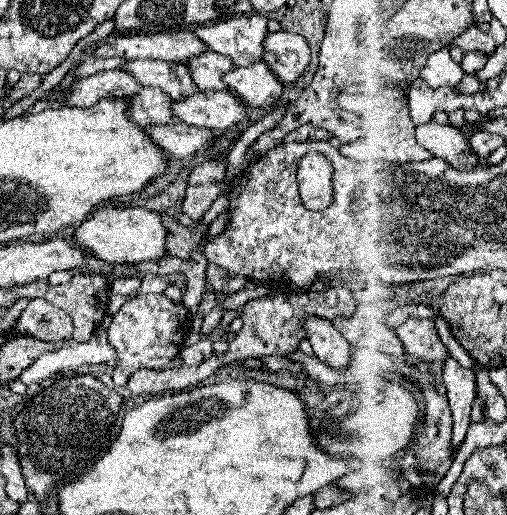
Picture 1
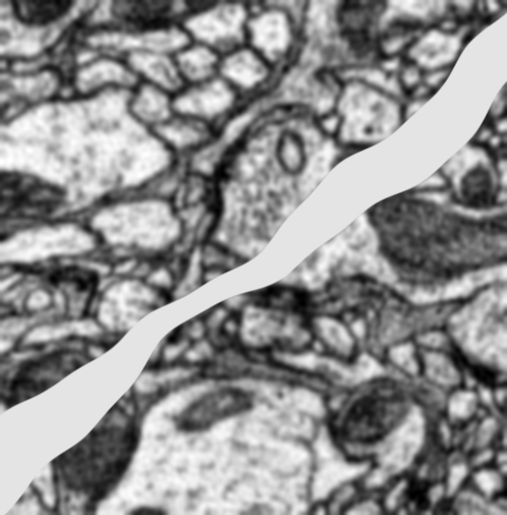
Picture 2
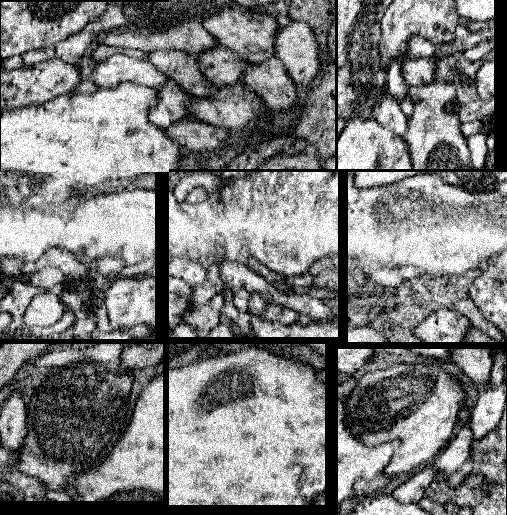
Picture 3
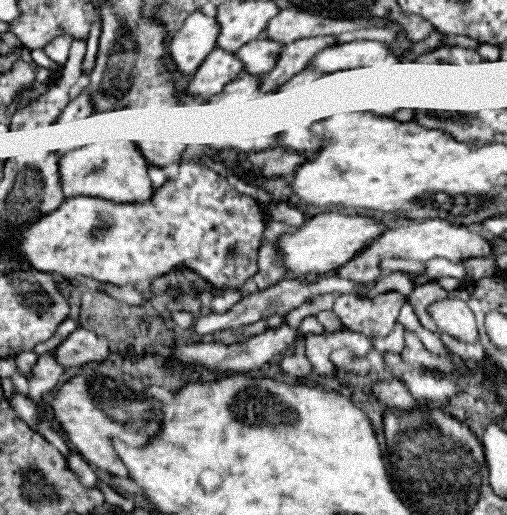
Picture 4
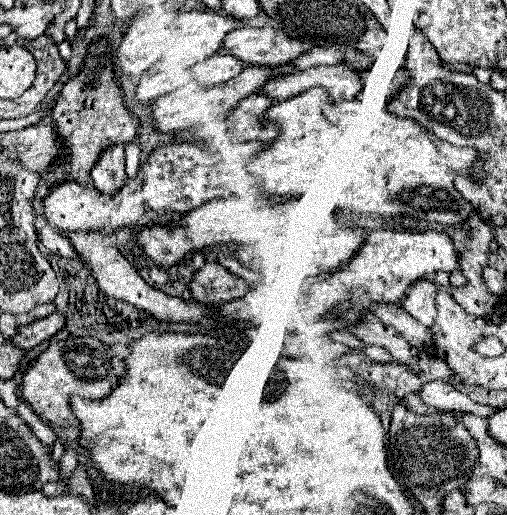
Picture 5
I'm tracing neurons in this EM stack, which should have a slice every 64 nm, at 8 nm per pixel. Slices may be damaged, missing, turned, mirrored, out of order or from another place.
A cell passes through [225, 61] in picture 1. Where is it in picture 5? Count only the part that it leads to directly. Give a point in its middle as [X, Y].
[220, 68]

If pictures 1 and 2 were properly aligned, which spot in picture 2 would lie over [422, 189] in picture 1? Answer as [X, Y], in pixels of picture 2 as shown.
[434, 216]

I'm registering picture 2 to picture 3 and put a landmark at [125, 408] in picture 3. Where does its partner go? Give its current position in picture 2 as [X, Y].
[134, 432]

